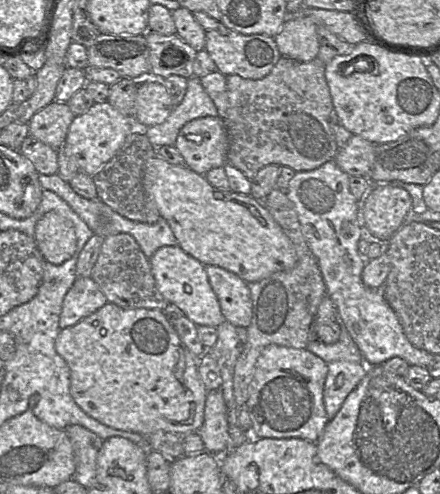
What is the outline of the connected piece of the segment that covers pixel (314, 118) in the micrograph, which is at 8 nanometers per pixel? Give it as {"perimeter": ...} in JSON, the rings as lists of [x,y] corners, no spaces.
{"perimeter":[[[282,57],[271,72],[262,79],[244,79],[239,75],[226,76],[228,108],[223,119],[229,148],[227,163],[239,169],[248,179],[268,165],[292,168],[295,172],[311,171],[334,160],[338,146],[330,127],[333,103],[325,79],[325,64],[318,58],[300,62]]]}

